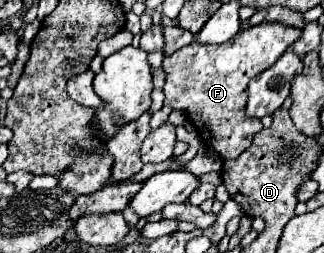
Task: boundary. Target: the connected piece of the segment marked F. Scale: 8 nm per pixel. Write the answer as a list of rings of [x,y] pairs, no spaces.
[[[260,23],[240,31],[222,45],[186,45],[182,51],[164,57],[164,105],[184,111],[204,141],[208,141],[222,159],[236,159],[250,147],[250,141],[262,129],[258,119],[248,119],[244,113],[250,79],[272,67],[300,35],[302,29],[286,27],[282,23]]]

